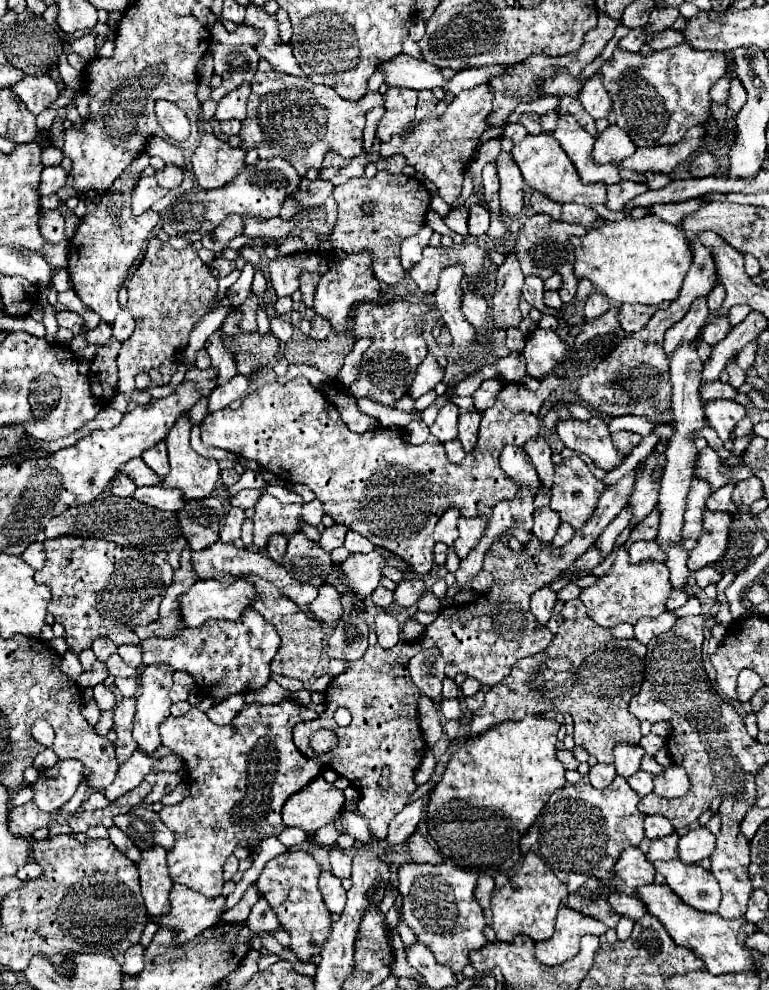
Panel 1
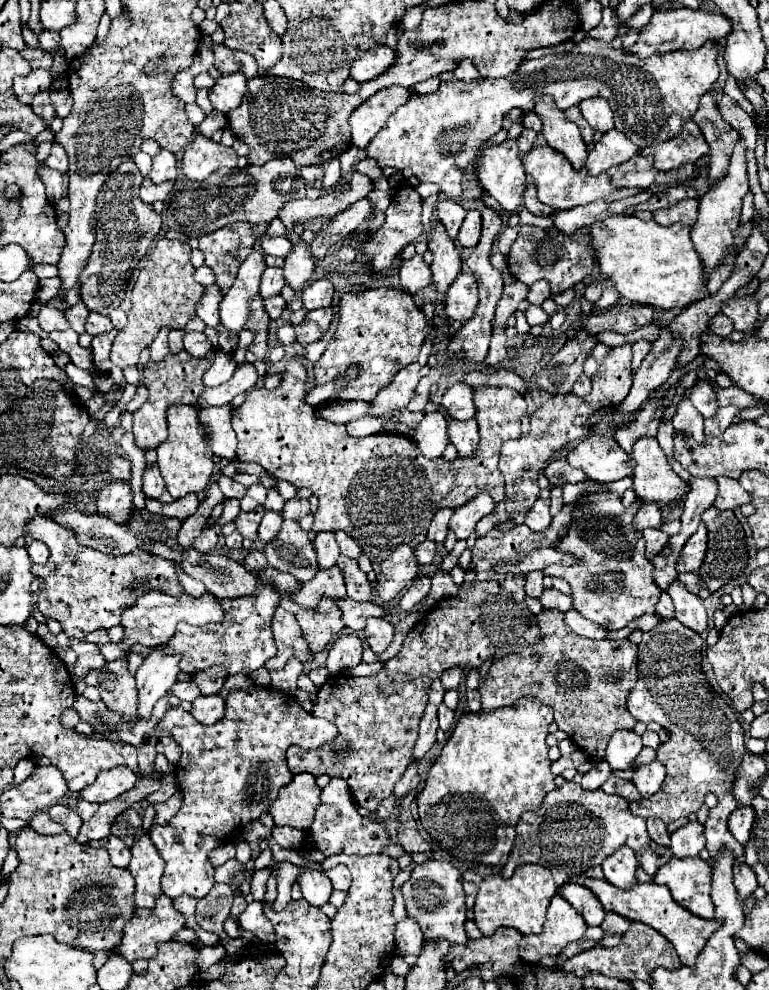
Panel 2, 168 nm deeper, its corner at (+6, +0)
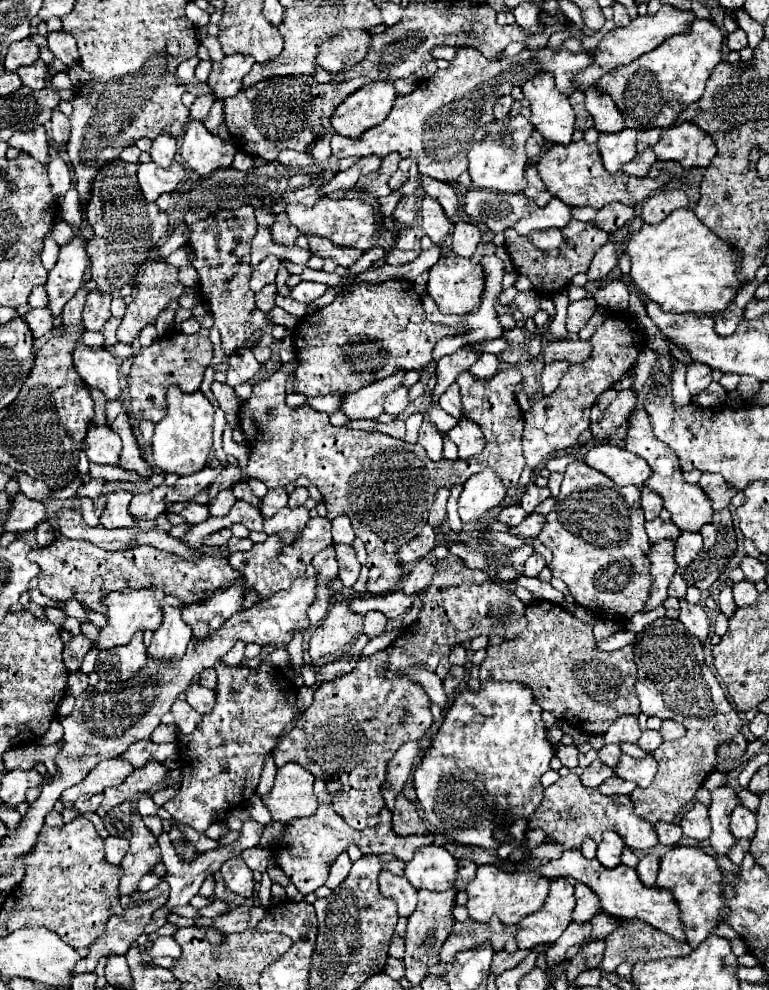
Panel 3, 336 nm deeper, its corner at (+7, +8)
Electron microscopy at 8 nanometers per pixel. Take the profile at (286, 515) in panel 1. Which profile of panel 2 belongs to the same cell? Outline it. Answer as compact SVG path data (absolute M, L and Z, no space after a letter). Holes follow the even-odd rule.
M255 508L251 512L241 512L237 518L235 518L235 524L237 524L237 530L241 532L243 538L251 538L251 540L257 540L257 528L261 524L261 518L265 514L265 508Z

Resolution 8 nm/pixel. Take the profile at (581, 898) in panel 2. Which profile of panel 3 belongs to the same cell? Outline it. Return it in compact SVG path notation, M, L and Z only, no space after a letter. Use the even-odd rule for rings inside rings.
M576 884L574 892L576 892L576 908L572 912L572 920L574 922L590 922L592 916L600 912L598 896L584 884Z

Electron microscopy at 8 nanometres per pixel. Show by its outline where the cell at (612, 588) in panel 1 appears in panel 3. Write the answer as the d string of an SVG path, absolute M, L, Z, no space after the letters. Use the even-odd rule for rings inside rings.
M576 460L568 464L560 494L546 520L548 524L540 532L538 540L552 552L552 562L548 564L548 568L554 578L566 582L570 594L578 604L588 608L596 618L614 622L626 622L634 612L644 610L650 592L648 560L644 552L648 552L650 540L644 532L646 520L640 508L640 490L636 486L616 486L602 472L596 472L582 460Z

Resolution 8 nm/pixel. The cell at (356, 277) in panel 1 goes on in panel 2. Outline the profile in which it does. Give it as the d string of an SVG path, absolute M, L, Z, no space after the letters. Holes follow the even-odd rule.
M327 278L313 282L311 286L301 290L301 300L307 310L331 306L333 304L333 282Z

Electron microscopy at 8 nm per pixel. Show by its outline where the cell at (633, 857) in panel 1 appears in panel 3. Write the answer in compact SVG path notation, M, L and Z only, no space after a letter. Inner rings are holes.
M606 830L602 834L602 842L598 844L598 860L602 866L606 868L616 868L620 864L620 856L622 856L622 850L624 850L624 840L612 832L612 830Z

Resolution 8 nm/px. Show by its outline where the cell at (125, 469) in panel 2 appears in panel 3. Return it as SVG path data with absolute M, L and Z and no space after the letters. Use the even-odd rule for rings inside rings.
M94 426L86 434L86 454L94 464L118 464L122 452L120 436L110 426Z

